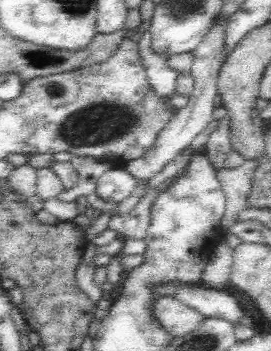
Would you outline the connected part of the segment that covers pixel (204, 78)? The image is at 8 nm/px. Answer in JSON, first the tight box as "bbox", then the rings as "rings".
{"bbox":[125,17,228,180],"rings":[[[228,17],[216,21],[210,32],[204,37],[204,40],[196,46],[191,53],[190,72],[193,77],[194,87],[192,93],[188,96],[190,101],[186,107],[174,113],[169,122],[158,132],[156,141],[142,157],[125,162],[125,168],[139,180],[148,180],[155,177],[171,160],[173,160],[180,151],[184,150],[199,133],[202,133],[209,123],[213,121],[212,114],[215,110],[214,99],[219,95],[217,93],[218,73],[222,65],[223,46],[224,46],[224,25]]]}

